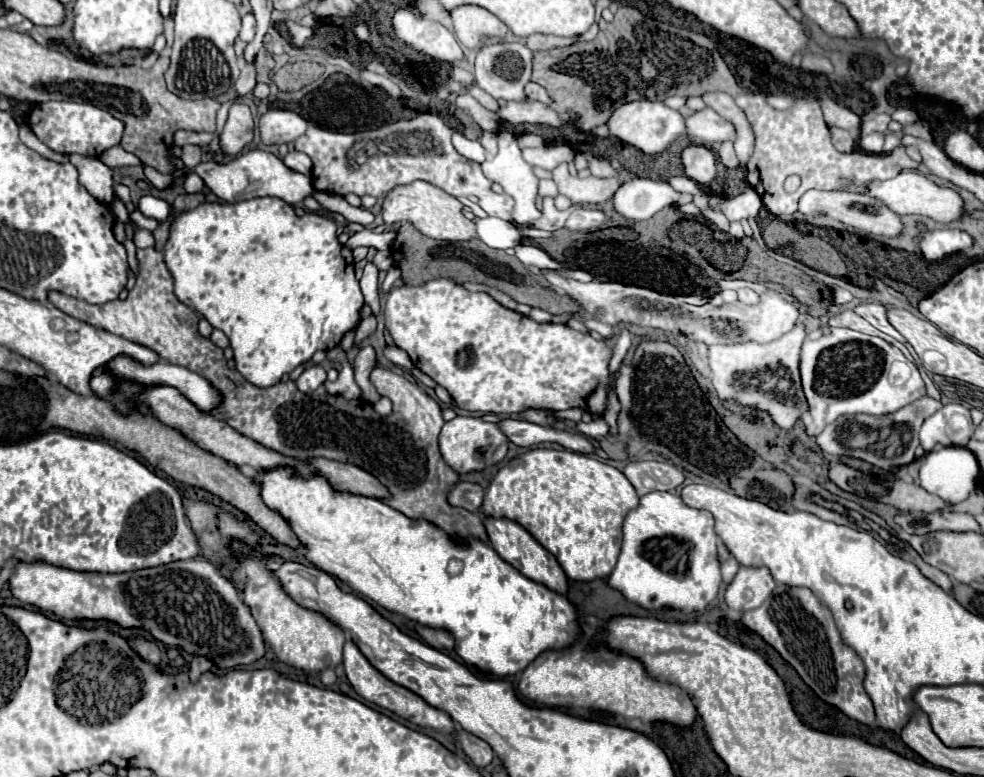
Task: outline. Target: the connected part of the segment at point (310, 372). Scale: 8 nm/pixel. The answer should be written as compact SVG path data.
M310 364L302 374L300 378L296 380L296 386L300 392L312 392L316 390L318 386L322 386L322 382L326 380L326 370L318 364Z

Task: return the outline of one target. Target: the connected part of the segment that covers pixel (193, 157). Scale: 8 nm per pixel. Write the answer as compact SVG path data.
M186 144L186 146L184 146L182 162L184 162L184 168L186 168L186 170L194 168L194 166L200 162L200 158L202 158L202 152L200 152L200 148L198 148L198 146L190 146L190 144Z

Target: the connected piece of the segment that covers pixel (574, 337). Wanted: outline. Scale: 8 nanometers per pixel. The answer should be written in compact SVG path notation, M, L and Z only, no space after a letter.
M446 278L430 280L422 286L394 286L388 294L384 318L394 344L410 356L416 368L446 388L458 408L468 412L520 414L528 408L550 412L582 408L592 416L602 416L608 410L608 394L614 390L616 378L624 368L624 364L620 364L620 368L610 374L608 364L614 348L608 340L596 340L566 324L538 324L528 316L504 308L490 294L470 292Z

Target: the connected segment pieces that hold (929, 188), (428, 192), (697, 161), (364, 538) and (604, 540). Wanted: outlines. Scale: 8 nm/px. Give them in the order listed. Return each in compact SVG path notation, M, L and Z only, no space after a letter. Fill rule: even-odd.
M904 170L902 174L898 174L892 180L886 180L886 182L876 180L870 184L868 194L882 200L890 210L894 210L896 214L902 214L902 216L904 214L926 216L926 218L932 218L934 222L940 222L940 224L950 224L950 222L962 220L966 216L966 202L956 190L938 186L916 170Z
M412 182L406 186L392 188L384 198L382 218L388 226L394 222L412 222L424 236L436 240L462 242L462 240L476 238L476 224L464 216L460 200L446 194L438 186L432 186L430 182Z
M688 144L682 150L684 174L698 184L708 184L716 176L716 154L700 144Z
M278 468L278 470L272 470L272 472L266 472L266 474L264 474L264 480L262 480L262 498L264 498L264 502L266 502L268 508L272 508L272 510L280 512L284 518L288 518L288 522L290 522L294 534L296 534L296 536L300 538L300 542L304 544L306 558L308 558L316 568L320 568L320 570L324 570L324 572L328 572L328 574L332 574L332 576L336 576L336 578L348 582L356 592L360 592L360 594L372 598L376 604L384 606L384 608L390 610L390 612L398 612L398 614L402 614L402 616L406 616L406 618L410 618L410 620L414 620L414 622L418 622L418 624L424 624L424 626L446 628L448 632L452 632L452 636L454 636L454 640L456 640L456 652L458 652L458 656L460 656L468 666L476 666L476 668L480 668L480 670L484 670L484 672L490 672L490 674L494 674L494 676L514 676L514 674L522 672L522 670L528 666L528 662L532 662L532 660L534 660L538 654L542 654L544 650L562 650L562 648L568 648L568 646L572 646L572 644L580 638L580 634L582 634L582 628L580 628L580 622L578 622L578 608L576 608L566 596L562 596L562 594L558 594L558 592L552 592L552 590L548 590L544 584L538 584L538 582L526 578L526 576L520 574L514 566L510 566L506 560L502 560L502 558L498 556L498 552L496 552L490 544L484 544L484 542L480 542L480 540L476 540L476 538L474 538L472 542L468 542L468 544L454 542L452 538L448 538L448 534L444 534L444 532L442 532L440 528L436 528L436 526L432 526L430 522L406 518L406 516L400 514L398 510L390 508L386 502L380 502L380 500L374 500L374 498L364 498L364 496L354 496L354 494L346 494L346 492L334 492L334 490L328 486L326 478L314 476L314 478L304 480L304 478L294 476L292 470L288 470L288 468ZM454 558L458 558L458 560L464 562L462 572L456 574L456 576L448 574L448 570L446 570L448 564L450 564L450 560L454 560Z
M534 448L506 462L494 480L490 482L482 514L492 518L508 518L524 526L550 554L554 554L568 574L570 580L590 582L596 578L606 578L616 566L622 542L622 522L626 514L638 506L638 494L628 478L610 464L604 464L592 456L576 454L570 450L552 450L552 448Z

